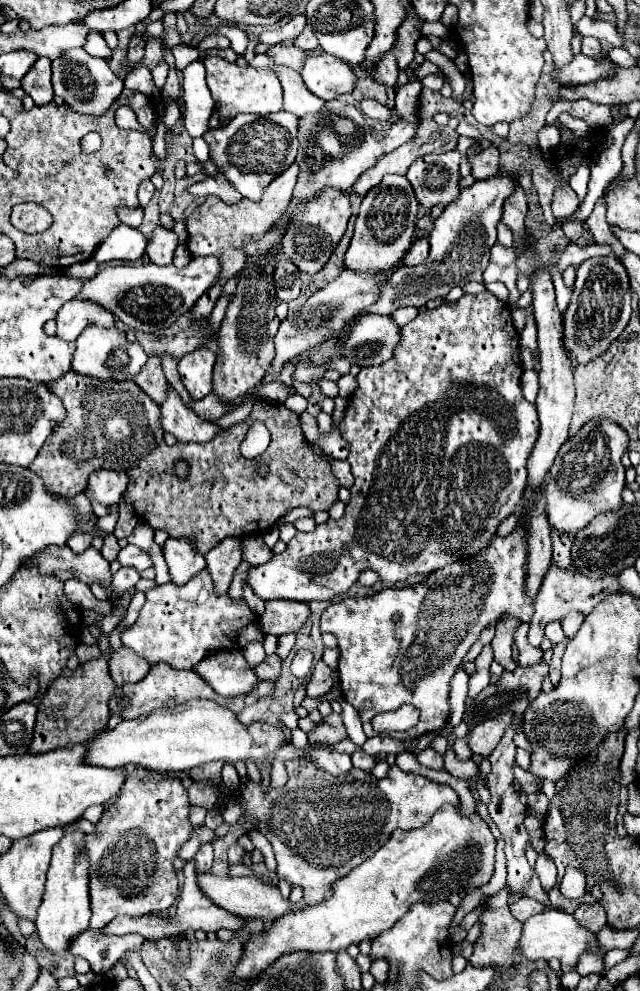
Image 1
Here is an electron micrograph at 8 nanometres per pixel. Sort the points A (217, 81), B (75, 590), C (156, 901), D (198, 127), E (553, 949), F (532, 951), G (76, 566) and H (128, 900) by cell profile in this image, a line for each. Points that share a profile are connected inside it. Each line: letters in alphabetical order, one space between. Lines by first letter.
A
B
C H
D
E F
G

